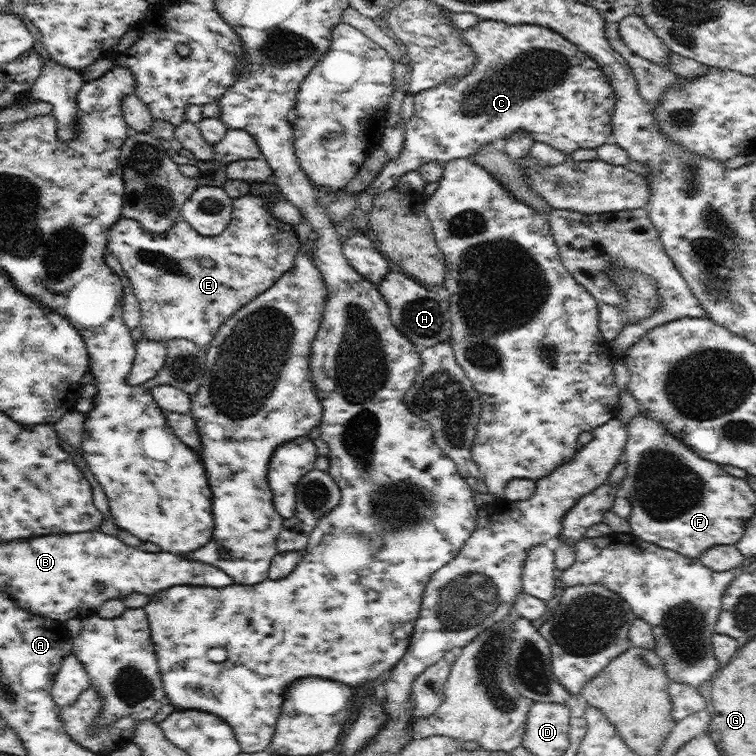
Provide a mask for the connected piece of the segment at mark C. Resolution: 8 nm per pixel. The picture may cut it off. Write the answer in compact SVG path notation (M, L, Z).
M480 19L480 21L471 28L461 30L462 40L468 44L471 48L471 52L475 55L476 63L474 67L470 69L470 73L466 73L464 77L454 77L450 81L446 81L438 86L430 87L426 90L421 90L414 95L414 114L412 118L409 118L408 124L406 124L406 134L404 134L404 146L400 152L400 158L396 160L388 161L381 171L376 175L372 183L363 190L371 195L378 195L396 187L400 176L404 176L406 172L410 170L418 171L420 166L432 160L438 160L438 162L445 162L456 160L457 158L472 159L472 156L480 150L478 146L486 146L494 142L494 140L507 140L516 132L524 132L530 134L534 138L534 142L544 142L556 150L560 150L562 154L566 154L567 160L572 159L572 153L580 148L598 148L604 143L611 141L612 125L611 116L614 112L616 104L616 92L612 88L612 84L608 82L608 78L604 76L604 72L600 65L598 65L592 58L589 58L586 54L583 54L575 44L572 44L567 38L564 38L561 34L554 32L552 29L546 27L540 27L533 24L508 24L502 21L493 21L490 19Z

